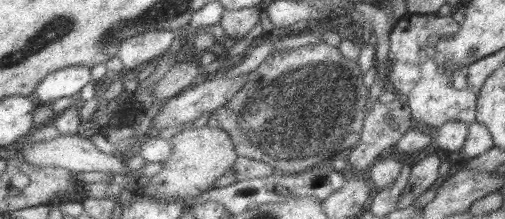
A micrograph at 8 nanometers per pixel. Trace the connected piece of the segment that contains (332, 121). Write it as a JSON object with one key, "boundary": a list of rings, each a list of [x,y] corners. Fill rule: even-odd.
{"boundary":[[[318,42],[269,53],[236,96],[210,115],[208,124],[225,129],[240,155],[269,162],[280,173],[297,174],[314,165],[347,162],[350,152],[361,142],[368,95],[358,63],[342,55],[339,46]]]}

